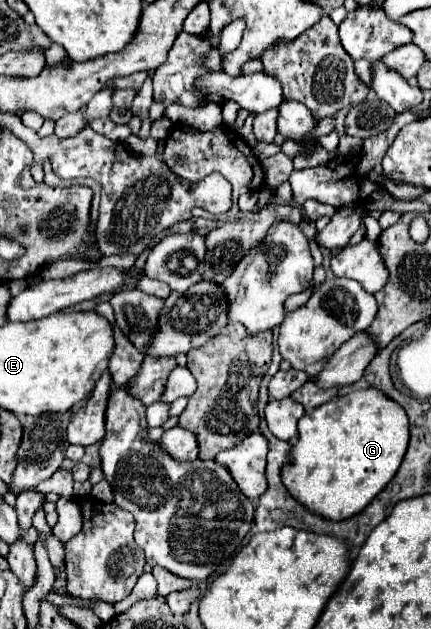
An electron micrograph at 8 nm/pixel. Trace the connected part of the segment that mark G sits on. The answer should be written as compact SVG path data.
M380 388L354 390L314 408L298 420L298 444L292 446L282 482L308 510L342 520L364 510L394 478L408 448L408 414Z

